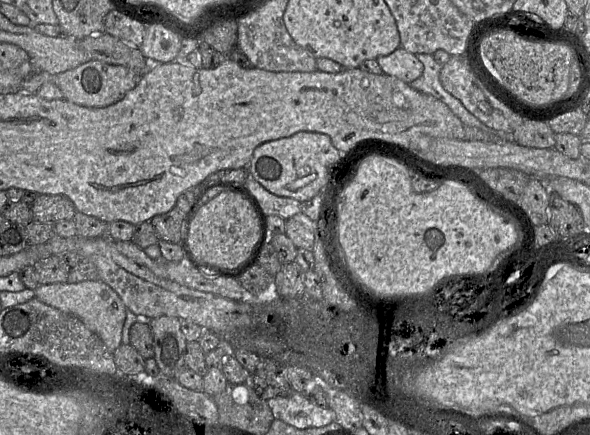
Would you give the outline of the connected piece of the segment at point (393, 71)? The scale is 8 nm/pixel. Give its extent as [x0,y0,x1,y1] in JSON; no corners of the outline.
[376,47,423,83]

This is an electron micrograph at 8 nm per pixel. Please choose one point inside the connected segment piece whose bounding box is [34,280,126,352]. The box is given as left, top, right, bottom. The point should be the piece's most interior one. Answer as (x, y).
(95, 303)

